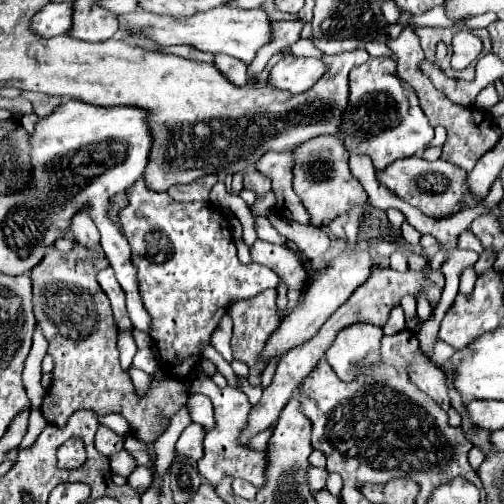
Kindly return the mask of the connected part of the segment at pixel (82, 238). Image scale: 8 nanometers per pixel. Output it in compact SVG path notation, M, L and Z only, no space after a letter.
M81 211L73 217L73 225L71 225L71 233L73 237L77 239L79 245L87 247L87 249L99 249L101 243L99 243L99 231L95 227L95 223L91 221L91 217Z

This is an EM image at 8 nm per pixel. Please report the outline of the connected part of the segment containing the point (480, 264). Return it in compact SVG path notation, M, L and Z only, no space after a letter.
M483 251L483 253L479 255L479 261L475 263L475 271L477 271L477 273L483 273L485 267L489 269L489 267L493 265L493 261L495 261L495 253L493 253L493 251Z

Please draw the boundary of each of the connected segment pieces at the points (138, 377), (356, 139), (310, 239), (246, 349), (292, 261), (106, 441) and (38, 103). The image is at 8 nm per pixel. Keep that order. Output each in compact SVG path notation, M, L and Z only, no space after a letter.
M130 366L128 373L136 388L137 394L143 396L149 388L149 375L140 369L135 369L133 366Z
M375 57L349 73L349 105L341 115L339 135L351 155L371 157L375 169L385 169L397 159L413 157L433 139L433 127L421 113L417 95L397 77L391 57Z
M275 213L267 215L267 219L279 231L279 235L283 235L287 241L295 243L307 259L321 257L329 249L329 237L319 227L302 225L285 217L277 216Z
M269 289L269 291L263 291L263 293L255 295L249 301L235 303L235 305L231 305L229 315L233 319L233 339L231 339L233 357L247 363L251 373L261 373L265 369L265 365L261 363L261 349L265 347L267 337L281 323L281 315L279 315L279 307L277 307L277 291Z
M257 241L251 247L251 257L253 257L253 263L261 263L261 265L271 267L289 289L303 289L305 287L305 281L309 275L303 269L299 257L293 251L289 251L287 247Z
M99 426L95 435L95 447L99 453L110 457L120 452L124 448L123 444L123 437L117 435L108 427Z
M22 91L21 97L33 104L34 113L41 118L47 116L62 103L61 97L47 96L38 92Z

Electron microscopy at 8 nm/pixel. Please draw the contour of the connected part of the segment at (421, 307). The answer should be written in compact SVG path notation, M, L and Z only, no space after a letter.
M423 289L419 291L419 297L417 297L417 315L423 317L423 321L427 321L429 317L433 317L431 303L429 303L429 299L427 299L427 295L425 295Z

